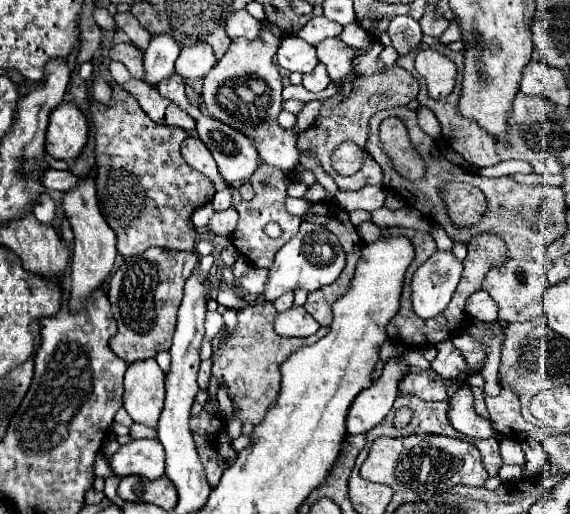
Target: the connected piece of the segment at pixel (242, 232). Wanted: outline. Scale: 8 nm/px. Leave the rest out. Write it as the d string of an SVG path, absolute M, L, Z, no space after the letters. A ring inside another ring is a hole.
M263 163L249 179L249 183L253 185L255 189L255 197L251 201L241 201L237 203L237 213L239 213L239 221L237 221L237 227L231 235L231 241L233 245L237 247L239 253L243 253L249 263L253 267L265 267L269 269L271 267L271 261L275 257L275 253L299 231L299 225L301 225L301 219L291 215L287 209L285 209L285 199L287 199L287 185L295 181L293 179L293 171L291 173L281 173L279 169ZM269 179L269 185L265 185L265 181ZM267 223L279 223L283 235L279 239L271 239L267 233L265 233L265 225Z

